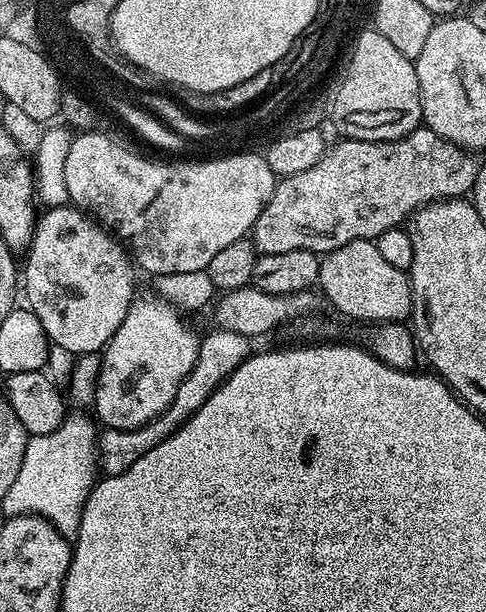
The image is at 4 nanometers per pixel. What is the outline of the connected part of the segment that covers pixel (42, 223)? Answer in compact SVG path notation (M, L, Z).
M71 205L53 207L36 220L34 238L27 249L27 263L23 266L23 292L28 308L41 320L51 343L62 345L76 357L98 354L106 348L117 327L124 322L135 300L136 266L123 243L104 229L86 212Z

